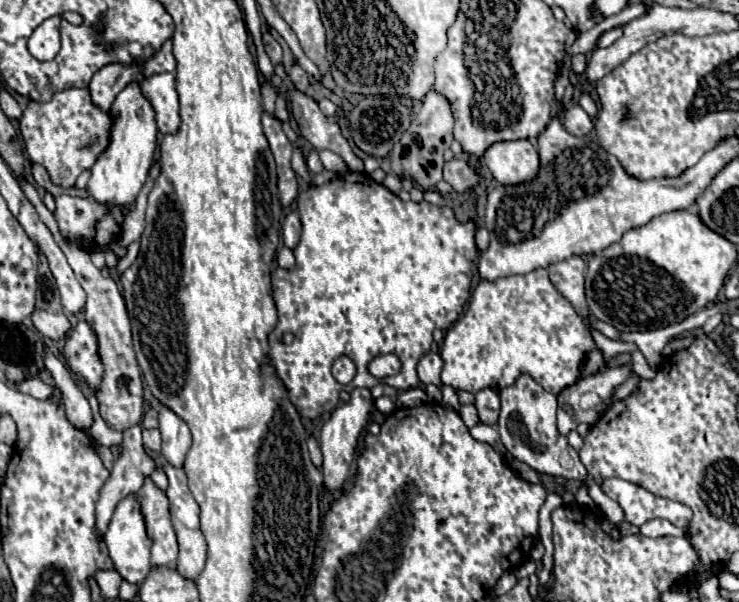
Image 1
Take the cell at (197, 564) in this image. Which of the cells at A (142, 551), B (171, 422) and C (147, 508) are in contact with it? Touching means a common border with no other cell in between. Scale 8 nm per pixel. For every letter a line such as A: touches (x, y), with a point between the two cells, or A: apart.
A: apart
B: touches (172, 466)
C: touches (173, 528)

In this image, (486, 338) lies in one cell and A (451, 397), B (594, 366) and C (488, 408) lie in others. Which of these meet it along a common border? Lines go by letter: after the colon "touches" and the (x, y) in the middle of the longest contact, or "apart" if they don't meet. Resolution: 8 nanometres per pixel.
A: touches (450, 386)
B: touches (585, 358)
C: touches (484, 388)

